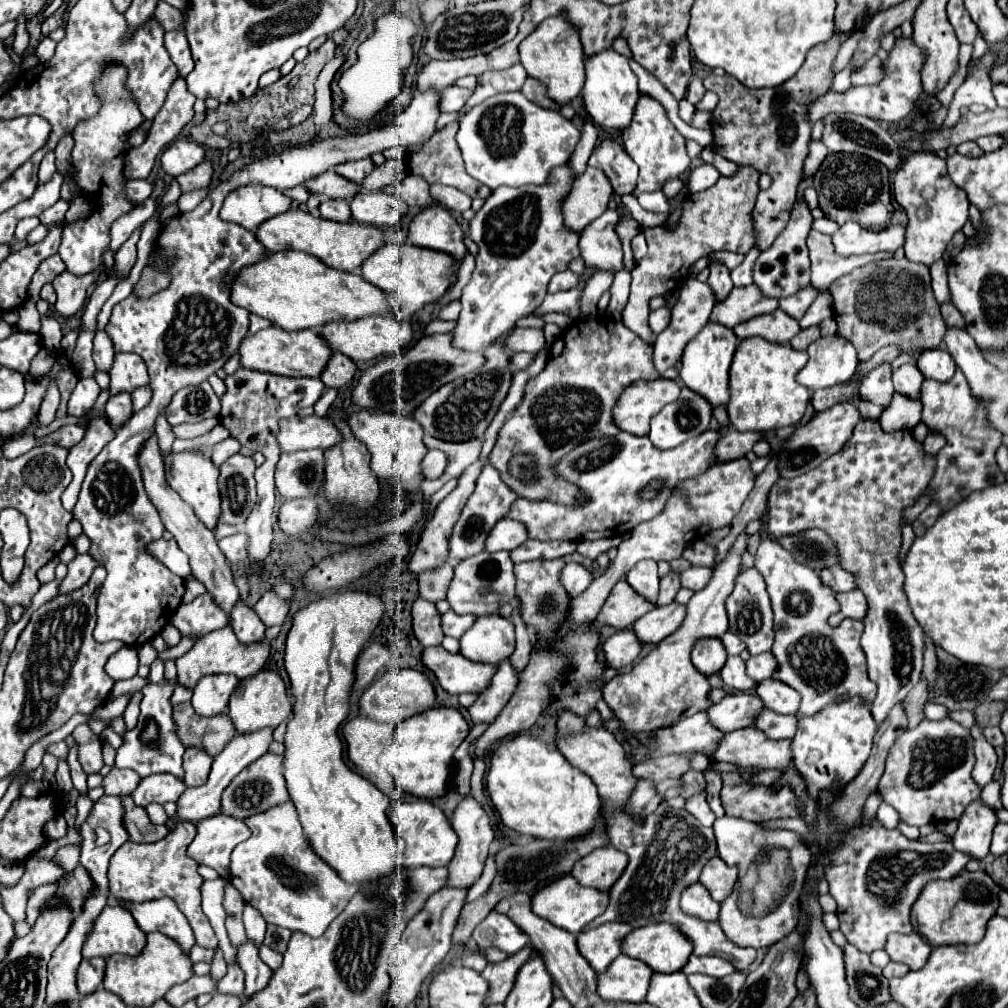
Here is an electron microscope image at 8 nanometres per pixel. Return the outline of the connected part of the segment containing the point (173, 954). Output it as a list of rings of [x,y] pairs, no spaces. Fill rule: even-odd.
[[[149,933],[147,947],[137,957],[127,955],[113,955],[107,959],[105,981],[103,987],[125,1001],[127,1007],[149,1007],[155,1001],[163,999],[165,993],[193,975],[193,963],[189,955],[181,949],[181,945],[163,933]]]

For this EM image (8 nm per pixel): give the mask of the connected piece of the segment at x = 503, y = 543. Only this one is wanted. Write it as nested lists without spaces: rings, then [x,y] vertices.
[[[503,517],[491,529],[489,539],[485,541],[485,551],[513,551],[525,539],[527,539],[525,525],[521,525],[519,521],[509,519],[509,517]]]

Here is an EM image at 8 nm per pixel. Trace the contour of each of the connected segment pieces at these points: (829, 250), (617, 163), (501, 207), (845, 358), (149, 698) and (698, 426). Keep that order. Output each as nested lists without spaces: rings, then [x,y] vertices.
[[[815,229],[809,231],[807,237],[807,247],[809,247],[809,257],[811,257],[811,285],[819,293],[827,291],[829,285],[851,273],[855,267],[867,265],[871,261],[879,259],[889,259],[893,253],[875,253],[875,255],[855,255],[855,257],[839,257],[833,249],[831,237],[825,233],[819,233]]]
[[[603,139],[595,145],[589,165],[599,167],[607,175],[617,195],[627,195],[637,185],[637,165],[615,139]]]
[[[565,163],[561,165],[561,169],[553,169],[553,177],[549,177],[545,185],[523,185],[523,187],[503,185],[493,189],[493,193],[485,199],[485,205],[477,211],[469,227],[469,237],[479,245],[479,251],[475,255],[477,267],[469,283],[463,287],[463,295],[461,295],[463,311],[453,331],[455,335],[453,343],[459,349],[481,351],[493,341],[505,337],[515,327],[517,319],[531,315],[533,309],[541,305],[541,301],[547,295],[549,277],[553,277],[557,271],[565,271],[567,263],[579,257],[579,247],[577,247],[579,235],[563,225],[563,215],[561,215],[561,203],[569,195],[573,181],[575,181],[575,171],[571,169],[569,163]]]
[[[839,335],[819,337],[813,345],[809,345],[807,353],[809,361],[797,373],[797,383],[811,391],[847,381],[859,365],[855,347]]]
[[[159,681],[155,685],[145,685],[141,689],[143,701],[141,701],[141,715],[135,725],[135,729],[127,731],[123,735],[123,745],[117,749],[115,765],[117,769],[133,769],[141,777],[147,777],[149,773],[173,773],[177,777],[183,777],[183,751],[185,747],[181,745],[177,737],[177,723],[173,721],[173,707],[169,703],[169,697],[173,693],[173,687],[177,681]]]
[[[683,387],[681,397],[675,403],[663,407],[651,419],[649,439],[657,449],[671,449],[707,431],[709,421],[711,421],[709,403],[701,395]]]

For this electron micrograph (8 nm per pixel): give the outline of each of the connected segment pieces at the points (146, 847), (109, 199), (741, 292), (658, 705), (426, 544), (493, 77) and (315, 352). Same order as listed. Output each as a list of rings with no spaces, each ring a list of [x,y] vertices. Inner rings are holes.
[[[193,823],[177,825],[163,841],[157,843],[133,843],[127,841],[121,849],[113,855],[109,867],[109,887],[111,895],[117,899],[131,899],[131,901],[153,901],[161,897],[171,897],[177,901],[179,909],[191,923],[195,939],[201,947],[217,949],[217,935],[211,929],[209,919],[201,911],[201,883],[203,877],[197,873],[197,861],[191,861],[187,855],[187,847],[193,841],[197,829]]]
[[[117,65],[105,67],[103,75],[97,81],[97,91],[101,93],[103,107],[97,117],[93,117],[89,121],[81,121],[81,125],[77,125],[73,131],[73,139],[75,139],[73,177],[87,195],[95,197],[95,205],[97,205],[97,209],[87,219],[81,219],[81,221],[75,221],[75,223],[69,223],[63,227],[59,257],[65,261],[67,269],[75,275],[91,273],[103,263],[101,253],[109,245],[111,223],[119,215],[123,215],[135,207],[123,195],[123,185],[127,181],[123,177],[123,163],[125,163],[123,159],[129,149],[125,139],[127,139],[127,133],[133,131],[135,127],[139,127],[145,119],[141,117],[137,105],[133,103],[131,93],[123,87],[123,81],[125,81],[123,67],[117,67]]]
[[[755,285],[733,287],[727,301],[719,301],[713,307],[711,321],[717,321],[717,323],[733,329],[735,325],[749,321],[757,315],[773,313],[777,309],[777,305],[779,305],[777,299],[763,297]]]
[[[743,531],[739,539],[735,541],[733,549],[727,553],[725,561],[713,571],[711,581],[705,589],[697,591],[689,605],[687,615],[681,623],[681,627],[665,637],[647,657],[643,657],[629,673],[613,677],[603,687],[603,699],[607,697],[607,705],[615,713],[615,719],[619,721],[621,729],[629,735],[643,733],[643,731],[655,731],[659,727],[669,727],[681,721],[683,717],[689,717],[693,713],[705,711],[709,707],[707,693],[711,691],[711,685],[707,677],[697,673],[697,669],[691,665],[689,655],[693,645],[699,639],[709,637],[721,637],[727,631],[727,611],[725,611],[725,599],[733,591],[735,577],[741,569],[741,555],[747,549],[749,535]]]
[[[475,461],[471,467],[467,467],[467,469],[463,471],[463,475],[459,477],[459,485],[457,485],[441,503],[437,503],[435,513],[433,513],[433,519],[431,519],[429,525],[425,527],[425,531],[423,531],[423,535],[421,535],[421,541],[415,545],[413,557],[409,559],[409,565],[411,565],[411,571],[413,571],[413,573],[437,569],[437,565],[443,565],[443,563],[447,561],[447,555],[449,555],[449,537],[451,537],[453,525],[457,523],[457,519],[459,519],[459,515],[461,515],[461,511],[463,511],[469,495],[471,495],[473,489],[475,489],[475,479],[479,477],[481,467],[483,467],[481,461]]]
[[[521,63],[505,69],[505,71],[489,71],[477,77],[477,87],[473,89],[473,95],[461,109],[461,113],[467,113],[471,107],[479,105],[487,97],[493,97],[497,93],[507,93],[507,91],[519,91],[527,79],[527,73]]]
[[[271,325],[269,329],[263,329],[255,335],[247,335],[241,343],[239,355],[241,355],[241,365],[247,369],[257,369],[285,377],[319,377],[333,351],[325,343],[325,339],[313,329],[283,331],[281,327]]]

